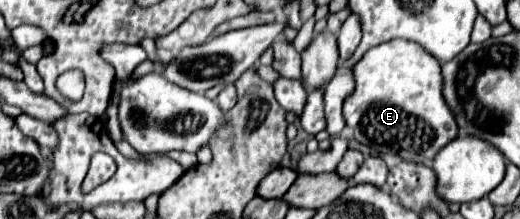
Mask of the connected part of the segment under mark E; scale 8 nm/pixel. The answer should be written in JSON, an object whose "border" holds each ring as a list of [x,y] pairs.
{"border":[[[389,40],[363,54],[363,58],[353,66],[355,74],[355,94],[347,98],[343,106],[343,116],[347,126],[353,130],[353,138],[381,154],[397,154],[403,160],[423,162],[433,160],[437,152],[457,138],[459,126],[453,118],[451,108],[443,98],[443,74],[441,62],[431,56],[423,46],[409,40]]]}

